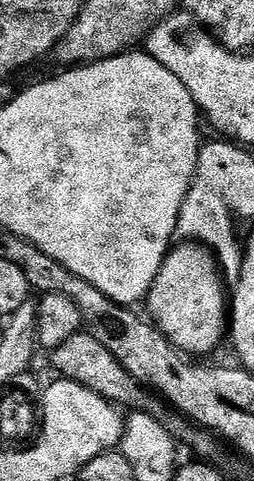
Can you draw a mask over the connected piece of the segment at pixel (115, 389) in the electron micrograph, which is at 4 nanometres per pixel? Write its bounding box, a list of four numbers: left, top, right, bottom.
[49,332,215,456]

